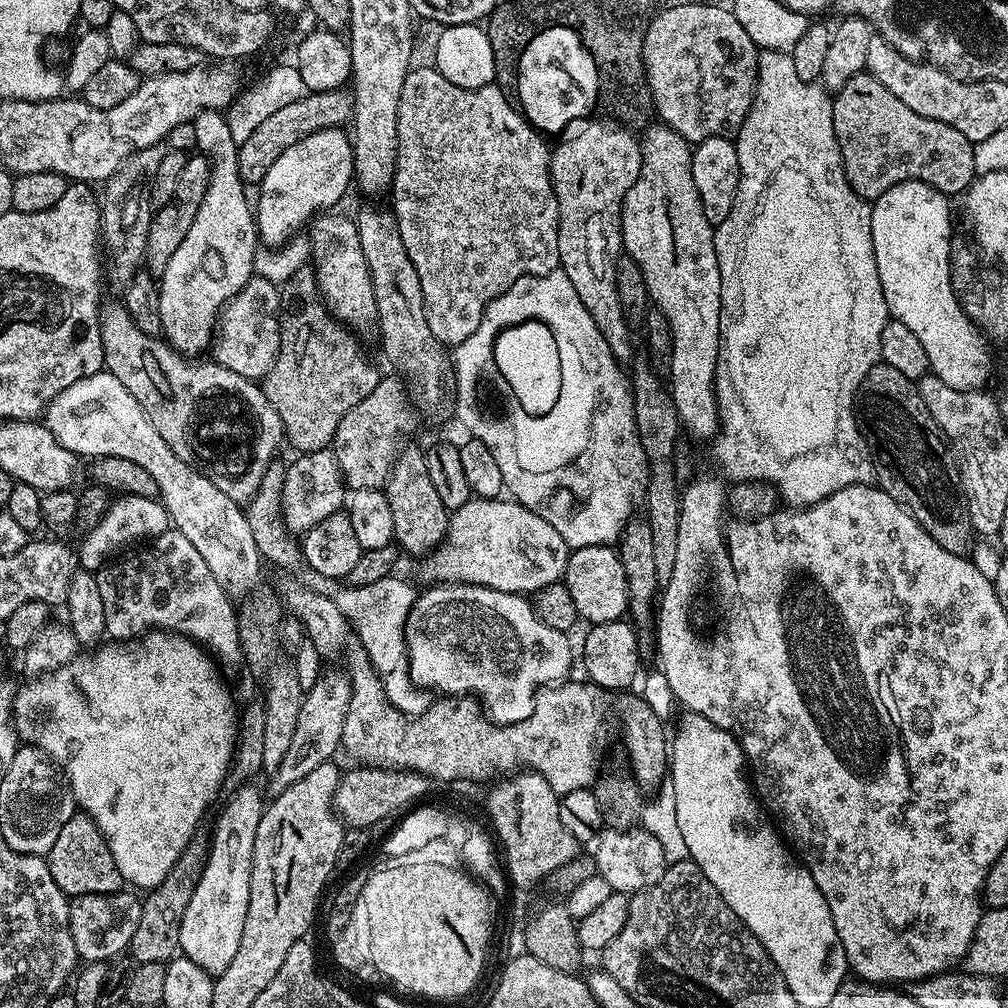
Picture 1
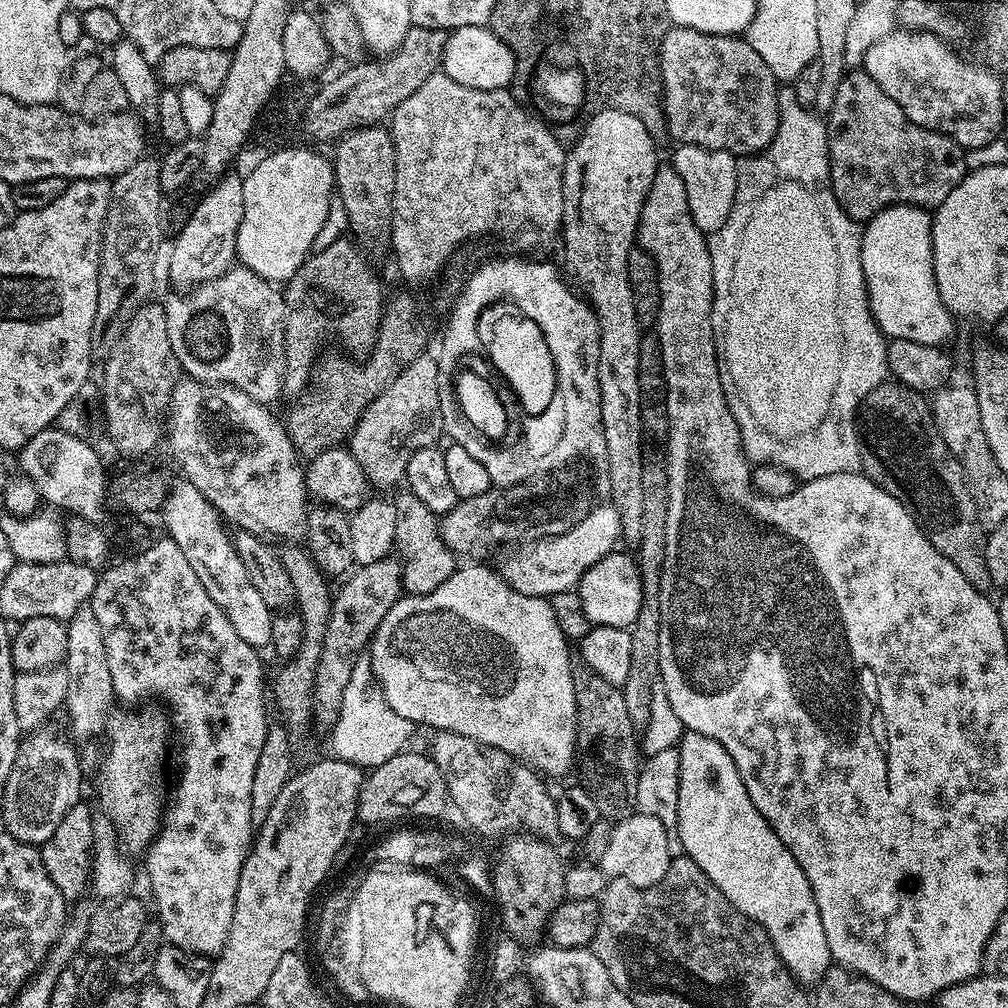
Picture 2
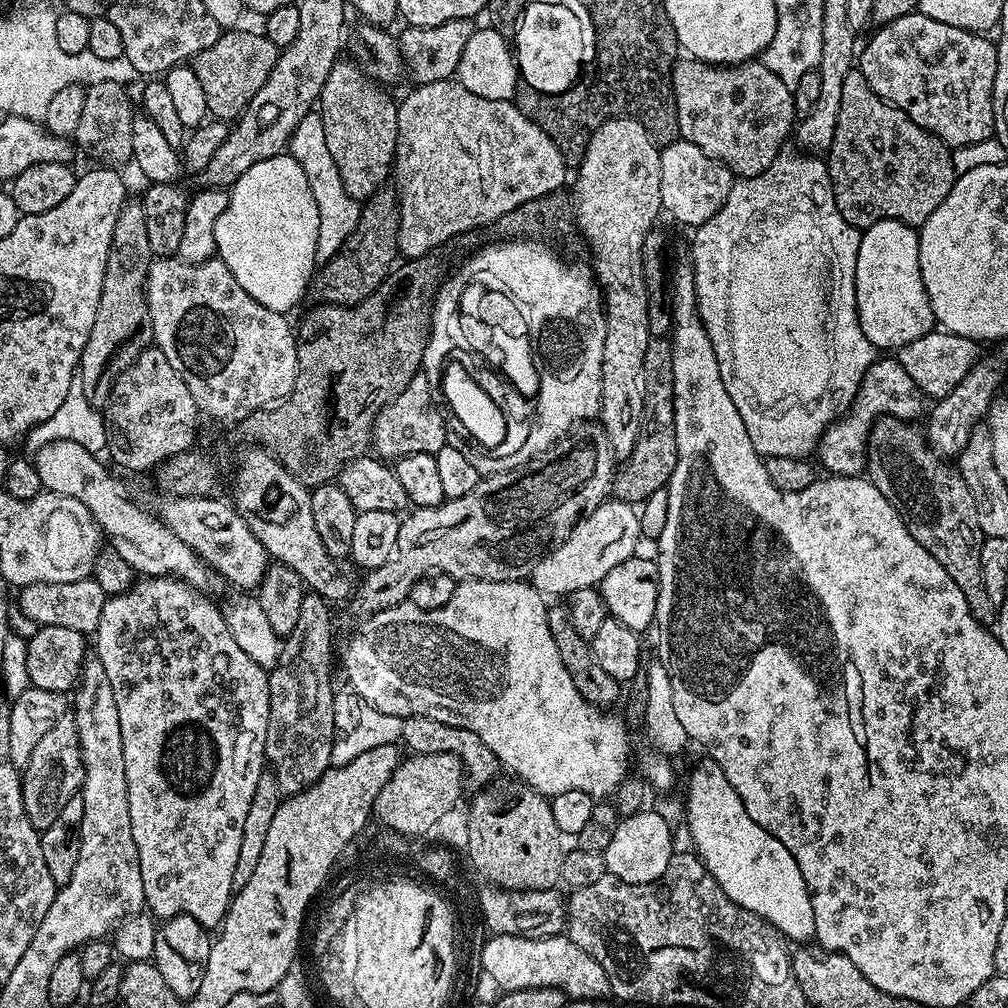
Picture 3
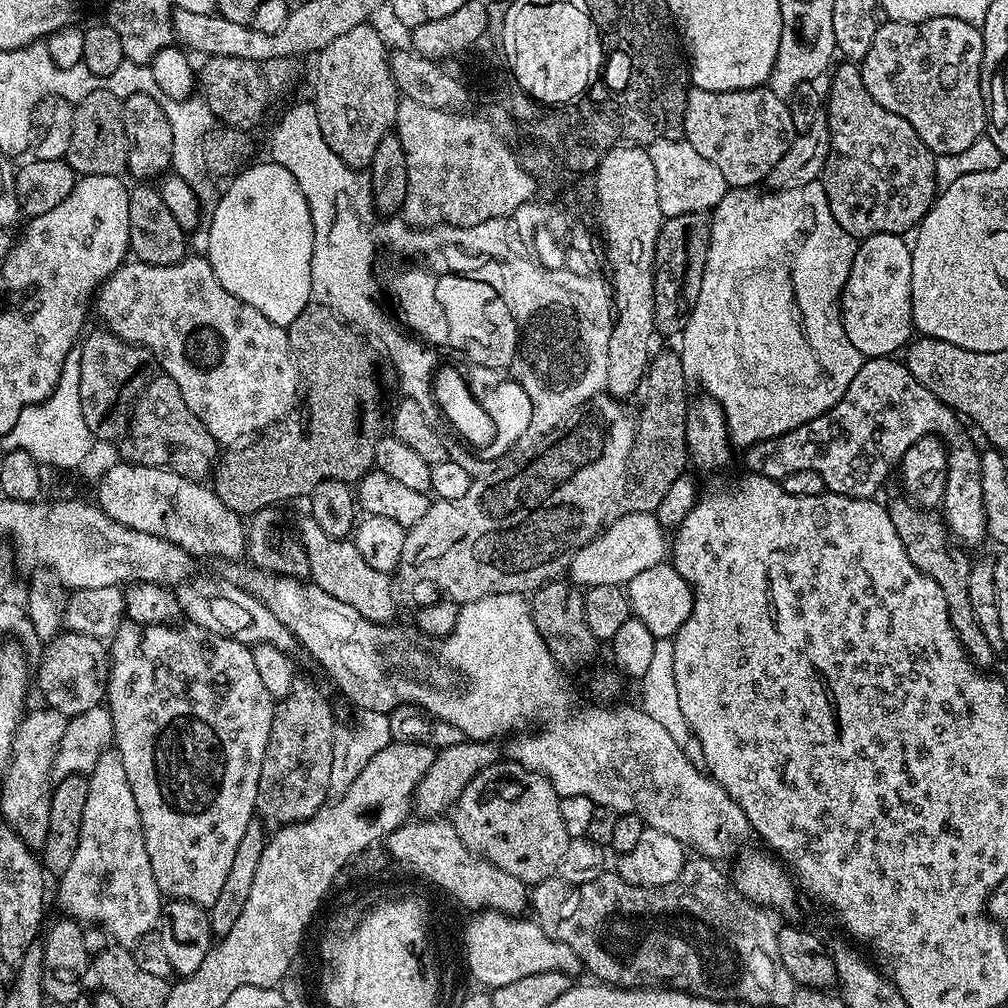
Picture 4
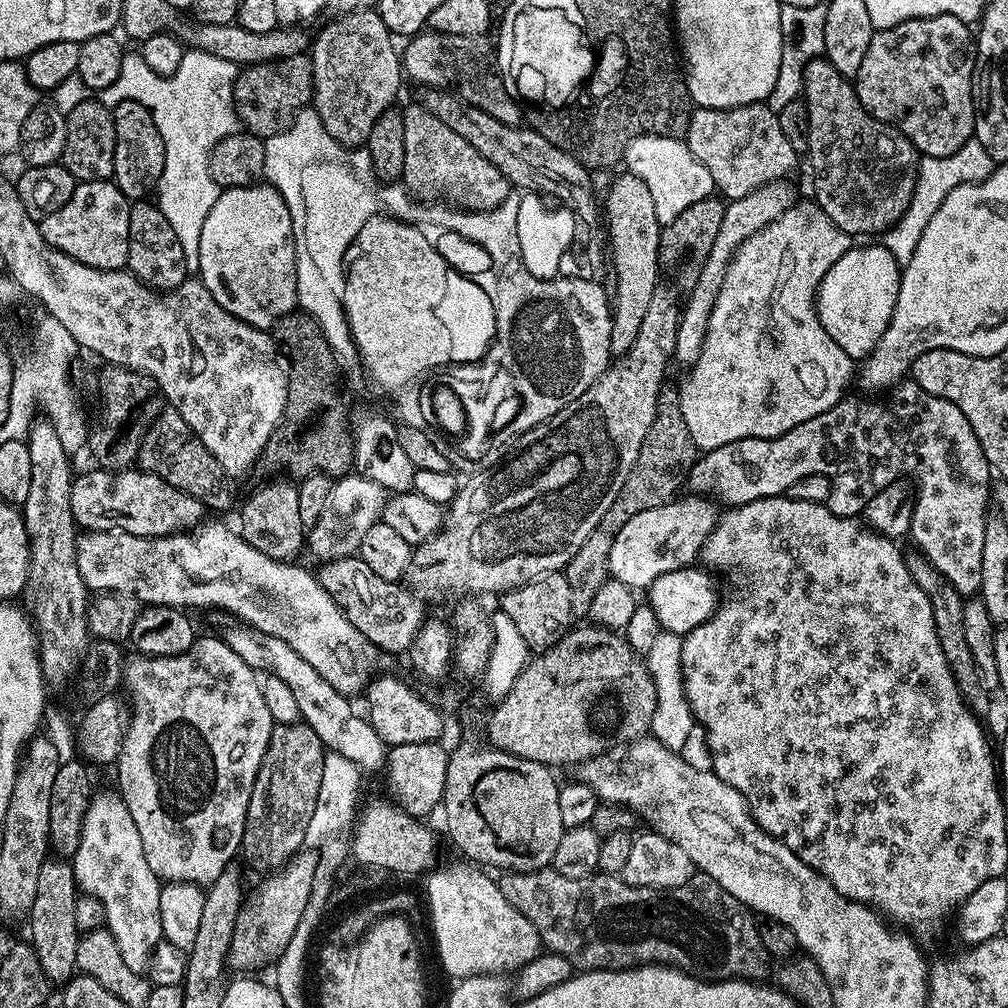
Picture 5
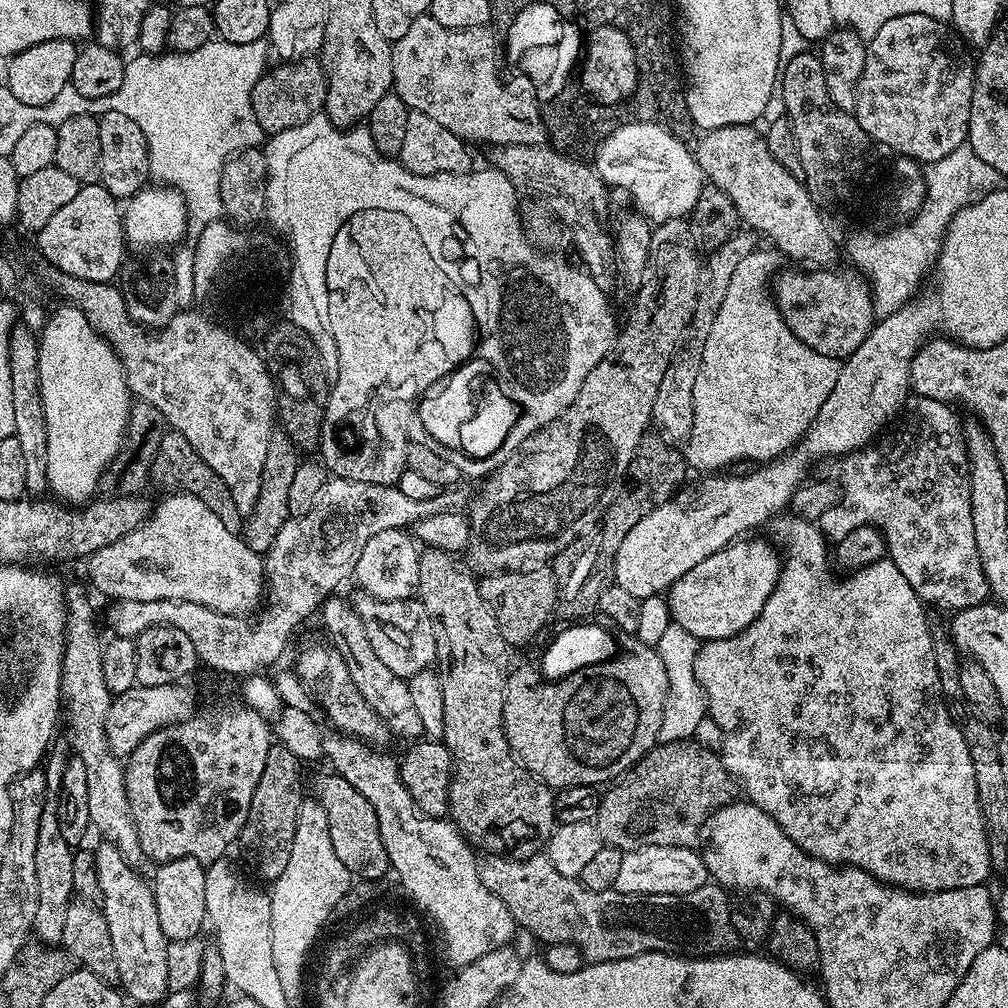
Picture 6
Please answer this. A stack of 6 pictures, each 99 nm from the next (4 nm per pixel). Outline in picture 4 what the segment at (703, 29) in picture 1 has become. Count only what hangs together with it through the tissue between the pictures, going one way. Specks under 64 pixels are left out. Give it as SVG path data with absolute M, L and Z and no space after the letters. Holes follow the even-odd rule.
M761 86L746 90L715 92L696 88L686 98L684 139L706 162L714 162L729 186L750 188L759 185L774 170L778 158L791 146L794 131L785 97Z

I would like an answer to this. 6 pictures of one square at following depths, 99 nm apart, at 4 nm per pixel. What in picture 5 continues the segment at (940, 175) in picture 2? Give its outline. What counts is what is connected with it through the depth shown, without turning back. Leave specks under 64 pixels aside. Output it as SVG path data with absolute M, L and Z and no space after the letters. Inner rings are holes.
M825 58L814 59L805 67L802 99L808 104L809 138L806 160L812 163L815 207L853 238L868 238L871 232L884 234L906 214L914 194L918 153L899 128L884 124L870 115L858 98L853 81L839 73Z

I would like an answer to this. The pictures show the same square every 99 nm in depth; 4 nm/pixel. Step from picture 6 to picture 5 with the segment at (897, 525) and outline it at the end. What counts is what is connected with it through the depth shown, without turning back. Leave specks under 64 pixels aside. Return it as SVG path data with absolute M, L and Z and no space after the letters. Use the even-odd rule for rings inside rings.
M911 378L901 380L883 398L864 399L868 400L839 400L830 410L814 418L806 418L806 422L798 422L794 430L786 430L786 434L772 440L738 438L697 455L696 463L687 477L687 491L711 498L721 505L724 503L724 506L735 506L767 496L783 496L790 486L794 486L794 482L802 478L825 476L832 483L828 508L839 516L856 518L863 513L870 498L884 487L906 476L913 476L916 479L916 490L914 486L910 539L917 544L913 545L961 596L975 597L982 582L982 546L986 542L986 522L990 515L990 489L994 484L994 472L988 466L986 454L982 454L982 446L966 414L962 414L954 402L926 394L926 390L922 390L922 386L918 386Z

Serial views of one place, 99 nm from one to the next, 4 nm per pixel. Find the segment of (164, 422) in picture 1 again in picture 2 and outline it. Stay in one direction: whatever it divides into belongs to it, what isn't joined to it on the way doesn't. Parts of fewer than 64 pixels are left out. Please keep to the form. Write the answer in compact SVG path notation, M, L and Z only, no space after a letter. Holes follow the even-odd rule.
M181 378L174 386L172 403L168 406L166 413L166 448L172 451L172 456L176 459L178 467L184 471L183 479L195 486L202 495L216 507L217 512L229 525L237 524L235 527L241 532L249 532L261 538L271 538L273 541L284 540L283 542L300 542L305 539L308 526L308 510L310 507L310 497L308 489L304 487L305 469L302 467L301 457L298 455L297 445L291 436L288 435L288 429L283 423L276 421L276 416L272 413L273 409L269 405L258 402L250 398L242 390L238 390L229 384L203 384L201 380L191 378Z

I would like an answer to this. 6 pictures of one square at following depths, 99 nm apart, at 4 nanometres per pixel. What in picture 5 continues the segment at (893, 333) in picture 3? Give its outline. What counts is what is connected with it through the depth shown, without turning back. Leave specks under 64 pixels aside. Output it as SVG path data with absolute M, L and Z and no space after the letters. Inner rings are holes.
M864 242L859 246L853 246L846 250L846 254L842 254L842 258L838 258L838 262L834 262L834 266L830 266L830 270L820 279L820 288L816 291L816 314L820 317L820 324L830 334L830 338L834 338L834 342L838 342L838 346L842 346L842 350L846 350L848 357L854 362L863 361L864 357L869 356L874 350L874 346L878 346L878 342L882 338L882 334L886 334L886 326L890 326L890 318L894 314L894 304L898 302L898 286L900 285L900 273L902 264L896 260L894 254L884 247L883 243L868 244L872 242Z

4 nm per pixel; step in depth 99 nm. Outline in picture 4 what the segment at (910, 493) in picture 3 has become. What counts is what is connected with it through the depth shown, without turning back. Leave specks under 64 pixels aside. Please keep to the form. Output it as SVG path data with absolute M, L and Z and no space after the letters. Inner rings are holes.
M904 498L894 501L893 504L889 503L887 510L894 522L894 530L898 530L898 538L902 538L902 546L906 546L910 562L914 562L918 570L934 578L934 582L938 582L938 586L942 589L942 594L946 597L946 610L950 614L950 626L954 626L960 645L964 647L964 653L971 658L977 668L991 669L991 664L998 658L998 652L987 642L986 635L982 634L973 607L970 606L969 575L973 561L963 560L952 549L953 541L950 539L948 526L935 511L913 506Z

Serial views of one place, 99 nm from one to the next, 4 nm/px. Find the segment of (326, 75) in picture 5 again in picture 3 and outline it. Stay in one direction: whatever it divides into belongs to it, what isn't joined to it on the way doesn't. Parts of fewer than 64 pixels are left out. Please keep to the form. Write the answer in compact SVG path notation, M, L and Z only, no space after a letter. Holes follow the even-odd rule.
M340 58L330 70L318 101L330 158L334 158L338 174L342 174L342 186L346 186L346 194L361 202L369 200L382 187L387 181L384 179L387 176L389 179L394 168L398 142L398 104L383 91L387 92L355 62Z

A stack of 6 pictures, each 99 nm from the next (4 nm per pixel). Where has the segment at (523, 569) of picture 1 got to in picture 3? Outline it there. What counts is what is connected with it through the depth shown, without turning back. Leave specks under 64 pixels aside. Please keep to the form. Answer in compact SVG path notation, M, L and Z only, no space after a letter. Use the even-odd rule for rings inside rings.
M605 499L576 523L570 538L566 538L562 546L553 548L541 558L532 572L530 583L548 598L566 598L574 590L597 587L614 566L637 555L636 543L641 540L639 511L624 500Z

